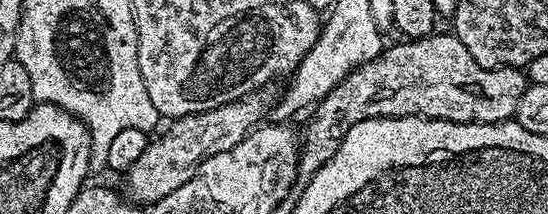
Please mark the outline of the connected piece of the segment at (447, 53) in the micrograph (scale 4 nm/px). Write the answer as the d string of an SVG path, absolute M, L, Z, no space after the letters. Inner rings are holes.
M434 31L429 37L419 37L416 39L402 40L402 45L393 45L386 48L374 61L364 61L357 69L353 69L342 81L335 86L329 94L321 101L317 102L315 108L312 110L311 116L313 118L309 121L309 130L303 133L303 165L309 168L310 174L318 173L329 158L333 156L335 146L340 142L342 137L347 135L347 131L355 123L366 121L372 117L438 117L444 121L455 121L457 123L473 124L474 121L479 123L495 123L496 121L507 121L517 116L517 108L519 107L519 99L523 99L527 88L527 77L520 68L512 65L505 65L502 69L488 69L479 63L475 63L475 59L471 59L471 51L467 51L467 47L463 47L463 43L452 32Z

